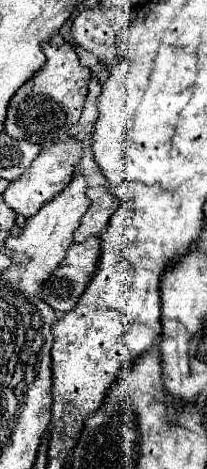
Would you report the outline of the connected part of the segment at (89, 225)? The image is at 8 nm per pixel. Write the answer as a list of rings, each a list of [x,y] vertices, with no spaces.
[[[102,185],[88,187],[86,195],[90,197],[90,207],[76,229],[76,243],[82,243],[86,237],[98,235],[102,229],[106,229],[112,213],[118,209],[118,199]]]

